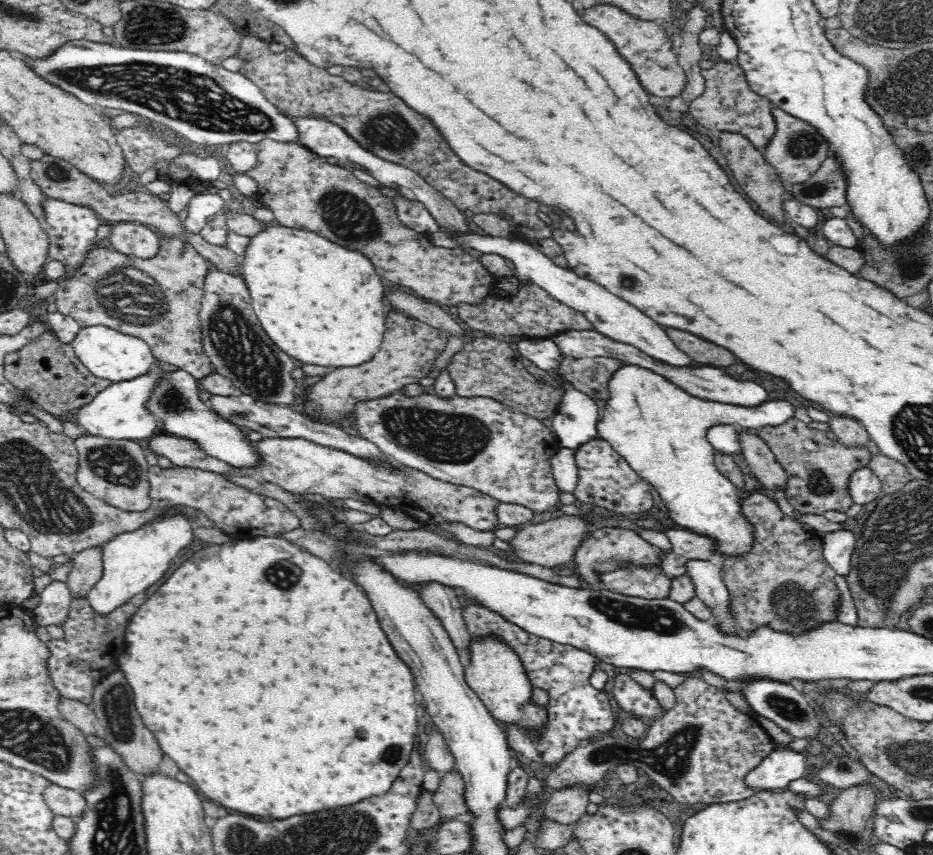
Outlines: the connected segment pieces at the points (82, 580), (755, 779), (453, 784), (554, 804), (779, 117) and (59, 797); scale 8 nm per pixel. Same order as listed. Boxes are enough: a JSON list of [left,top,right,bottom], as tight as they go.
[[68,544,102,596],[746,748,808,790],[434,772,472,822],[544,790,588,826],[764,108,828,184],[46,784,88,820]]

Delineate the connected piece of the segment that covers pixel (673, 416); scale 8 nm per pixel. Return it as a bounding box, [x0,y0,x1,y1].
[598,364,796,552]

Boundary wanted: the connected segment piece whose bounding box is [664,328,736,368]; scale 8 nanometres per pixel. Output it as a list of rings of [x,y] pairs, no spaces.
[[[664,328],[666,336],[674,342],[674,346],[678,350],[682,350],[682,354],[686,354],[690,360],[704,364],[704,366],[712,366],[712,368],[730,368],[730,364],[734,364],[736,356],[714,344],[708,342],[704,338],[698,338],[686,330],[676,330],[676,328]]]

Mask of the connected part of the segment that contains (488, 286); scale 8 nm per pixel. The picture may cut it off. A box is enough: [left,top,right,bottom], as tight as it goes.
[232,138,496,308]

